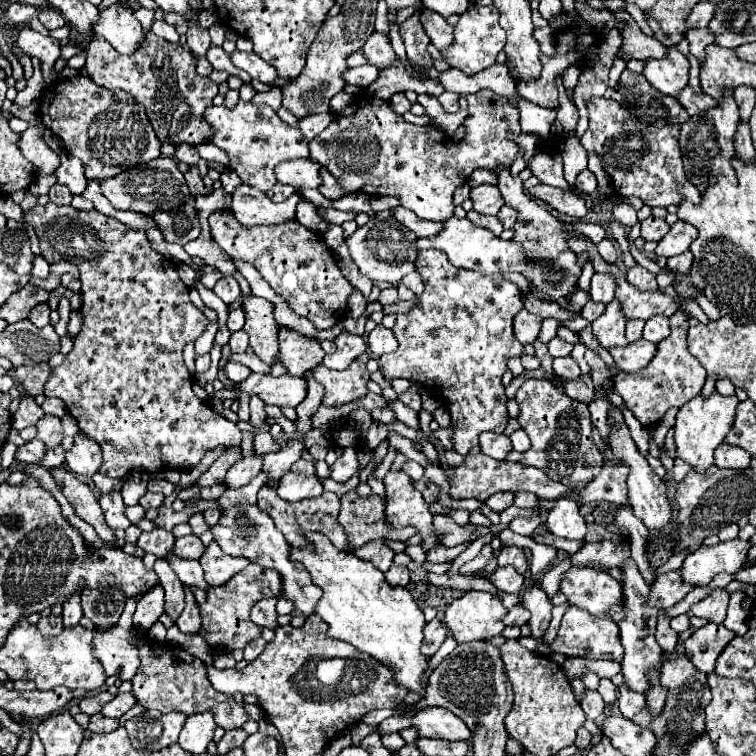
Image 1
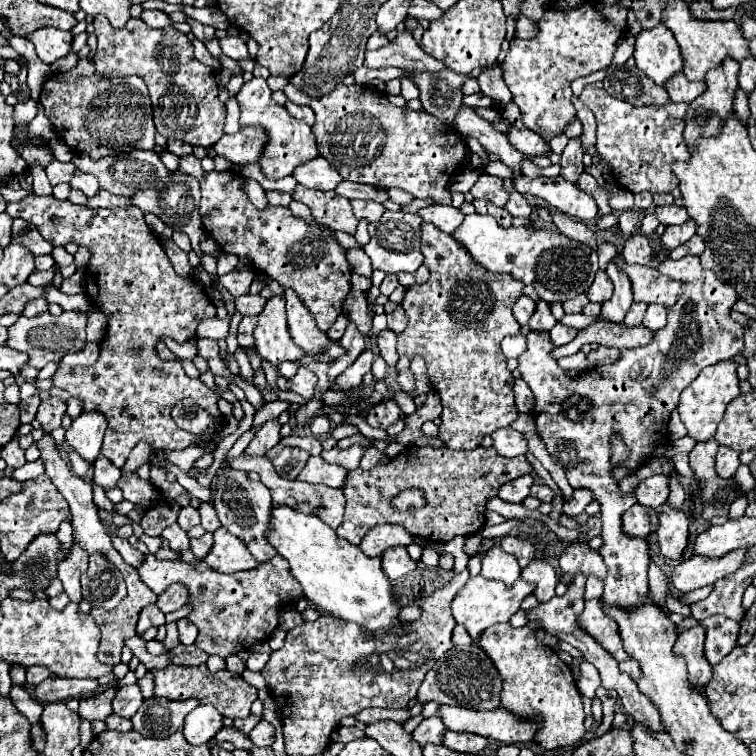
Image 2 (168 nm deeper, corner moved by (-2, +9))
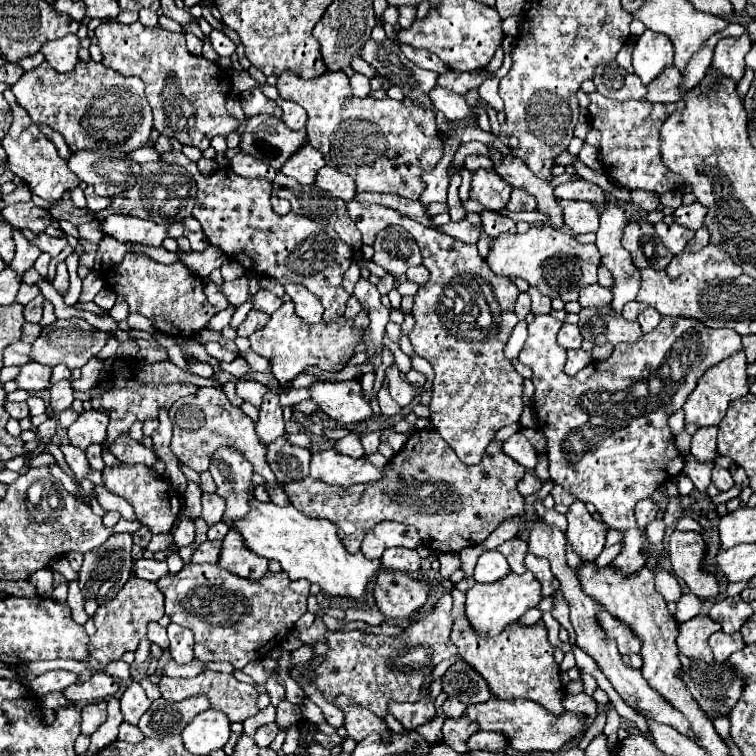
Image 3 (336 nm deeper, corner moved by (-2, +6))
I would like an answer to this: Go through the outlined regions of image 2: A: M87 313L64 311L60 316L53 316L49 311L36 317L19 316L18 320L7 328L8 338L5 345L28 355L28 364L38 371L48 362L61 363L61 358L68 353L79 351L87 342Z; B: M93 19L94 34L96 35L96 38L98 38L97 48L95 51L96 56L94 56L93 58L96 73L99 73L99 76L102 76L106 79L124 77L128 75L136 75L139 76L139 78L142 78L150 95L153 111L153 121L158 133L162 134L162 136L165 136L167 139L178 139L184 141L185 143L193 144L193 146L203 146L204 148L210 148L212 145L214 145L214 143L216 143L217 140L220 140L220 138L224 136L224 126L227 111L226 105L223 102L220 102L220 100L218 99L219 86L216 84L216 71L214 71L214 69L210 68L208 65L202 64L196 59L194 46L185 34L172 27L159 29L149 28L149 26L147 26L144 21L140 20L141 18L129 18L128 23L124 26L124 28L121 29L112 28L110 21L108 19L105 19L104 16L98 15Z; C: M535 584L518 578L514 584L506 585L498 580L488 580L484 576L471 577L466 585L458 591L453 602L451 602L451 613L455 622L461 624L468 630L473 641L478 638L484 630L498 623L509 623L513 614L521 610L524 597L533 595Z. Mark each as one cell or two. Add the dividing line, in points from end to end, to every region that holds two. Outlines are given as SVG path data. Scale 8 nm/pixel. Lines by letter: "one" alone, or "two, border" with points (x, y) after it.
A: one
B: one
C: one

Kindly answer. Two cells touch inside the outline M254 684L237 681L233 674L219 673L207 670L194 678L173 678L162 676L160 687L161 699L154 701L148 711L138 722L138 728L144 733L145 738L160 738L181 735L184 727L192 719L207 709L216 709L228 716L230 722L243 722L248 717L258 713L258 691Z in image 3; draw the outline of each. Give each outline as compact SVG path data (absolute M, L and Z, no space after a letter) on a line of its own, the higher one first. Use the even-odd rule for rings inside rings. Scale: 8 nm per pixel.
M207 670L194 678L173 678L162 676L158 687L160 687L161 697L168 701L180 702L193 695L205 695L209 699L210 706L216 711L221 711L228 716L230 722L243 722L248 717L258 713L257 699L258 691L254 684L237 681L233 674L219 673L217 671Z
M193 695L180 702L159 698L150 705L138 722L145 738L160 738L181 735L184 727L200 713L211 709L205 695Z

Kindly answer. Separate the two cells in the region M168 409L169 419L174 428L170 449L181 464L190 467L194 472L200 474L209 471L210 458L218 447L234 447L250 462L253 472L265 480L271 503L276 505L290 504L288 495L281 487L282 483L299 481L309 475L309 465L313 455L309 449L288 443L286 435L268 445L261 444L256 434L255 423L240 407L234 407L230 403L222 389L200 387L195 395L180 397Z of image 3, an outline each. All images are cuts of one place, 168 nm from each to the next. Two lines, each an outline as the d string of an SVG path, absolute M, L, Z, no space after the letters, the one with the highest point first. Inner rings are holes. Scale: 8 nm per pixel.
M200 387L195 395L180 397L172 407L168 408L169 419L172 422L173 435L170 442L172 453L178 457L181 464L190 467L194 472L204 473L209 471L212 453L221 446L231 446L240 450L253 467L253 472L258 473L267 483L267 491L271 503L276 505L289 505L288 495L276 480L272 468L266 462L265 445L258 440L255 423L243 413L240 407L234 407L226 398L222 389L216 387Z
M285 435L265 445L266 462L272 468L279 484L299 481L309 475L313 453L309 449L288 442Z

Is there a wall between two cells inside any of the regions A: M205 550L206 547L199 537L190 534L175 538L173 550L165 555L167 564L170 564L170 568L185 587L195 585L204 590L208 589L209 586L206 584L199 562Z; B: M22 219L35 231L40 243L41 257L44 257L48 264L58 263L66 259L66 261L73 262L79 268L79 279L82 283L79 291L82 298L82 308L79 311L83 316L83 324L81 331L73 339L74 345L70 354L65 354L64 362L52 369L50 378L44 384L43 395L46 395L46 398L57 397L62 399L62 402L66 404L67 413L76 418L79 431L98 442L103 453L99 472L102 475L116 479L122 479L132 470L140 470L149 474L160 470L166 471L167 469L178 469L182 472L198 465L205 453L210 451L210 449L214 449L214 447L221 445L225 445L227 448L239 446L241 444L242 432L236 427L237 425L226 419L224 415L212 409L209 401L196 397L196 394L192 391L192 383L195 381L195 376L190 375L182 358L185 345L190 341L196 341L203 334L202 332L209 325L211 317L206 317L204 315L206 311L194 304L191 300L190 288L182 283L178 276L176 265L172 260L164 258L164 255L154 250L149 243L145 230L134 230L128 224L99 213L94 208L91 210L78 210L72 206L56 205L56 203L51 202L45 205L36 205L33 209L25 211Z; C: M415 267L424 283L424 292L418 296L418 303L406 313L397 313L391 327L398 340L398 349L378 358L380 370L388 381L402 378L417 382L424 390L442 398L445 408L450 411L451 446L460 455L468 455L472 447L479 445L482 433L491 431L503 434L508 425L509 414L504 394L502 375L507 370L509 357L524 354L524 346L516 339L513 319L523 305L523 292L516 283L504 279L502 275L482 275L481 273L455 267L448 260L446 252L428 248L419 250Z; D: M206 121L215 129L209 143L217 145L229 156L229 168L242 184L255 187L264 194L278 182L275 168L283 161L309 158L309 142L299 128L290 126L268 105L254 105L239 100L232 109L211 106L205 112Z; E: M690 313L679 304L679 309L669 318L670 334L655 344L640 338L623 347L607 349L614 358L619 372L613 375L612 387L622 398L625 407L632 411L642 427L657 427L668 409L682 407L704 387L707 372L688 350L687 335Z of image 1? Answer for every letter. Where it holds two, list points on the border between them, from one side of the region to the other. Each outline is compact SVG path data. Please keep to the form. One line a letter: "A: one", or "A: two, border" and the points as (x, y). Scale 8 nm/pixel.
A: two, border (172, 550), (182, 557), (198, 560)
B: one
C: one
D: one
E: two, border (657, 344), (653, 356), (643, 367), (632, 371), (619, 370)

